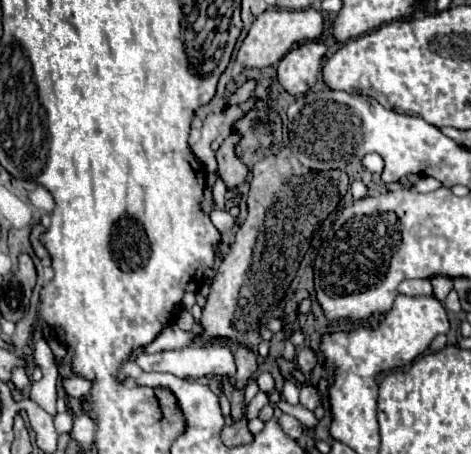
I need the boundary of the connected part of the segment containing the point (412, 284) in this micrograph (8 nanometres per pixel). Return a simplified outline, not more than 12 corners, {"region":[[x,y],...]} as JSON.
{"region":[[404,280],[398,292],[434,296],[430,280]]}

